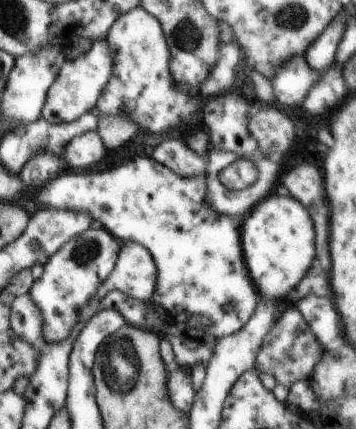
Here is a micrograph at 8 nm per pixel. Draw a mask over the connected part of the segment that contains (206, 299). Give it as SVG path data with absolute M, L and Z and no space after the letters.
M138 156L121 162L117 168L93 174L59 174L47 184L39 186L37 200L53 209L73 208L89 213L92 220L99 220L120 242L138 242L147 248L157 266L157 290L152 300L161 304L171 321L185 325L188 320L199 320L204 331L219 338L241 330L253 314L259 295L252 282L241 250L241 224L243 218L221 216L205 202L206 174L197 178L183 178L173 174L153 157Z

